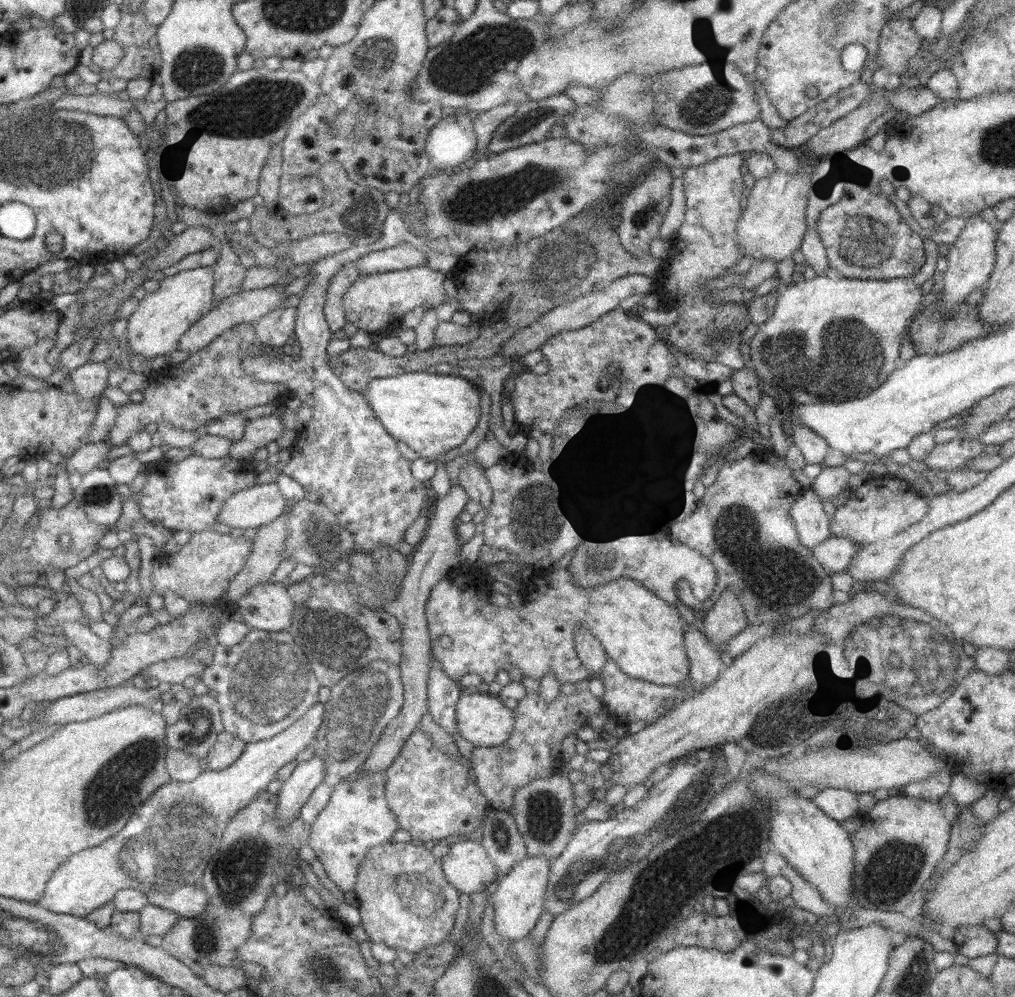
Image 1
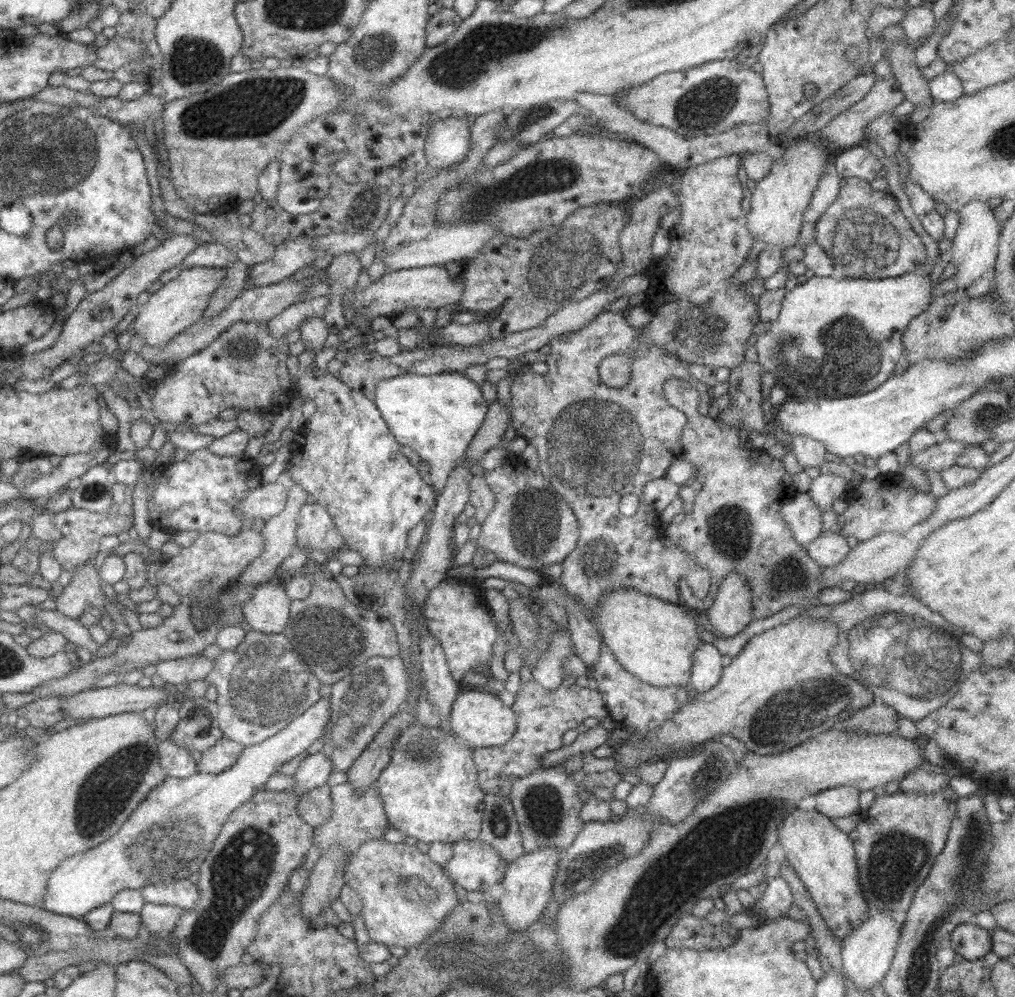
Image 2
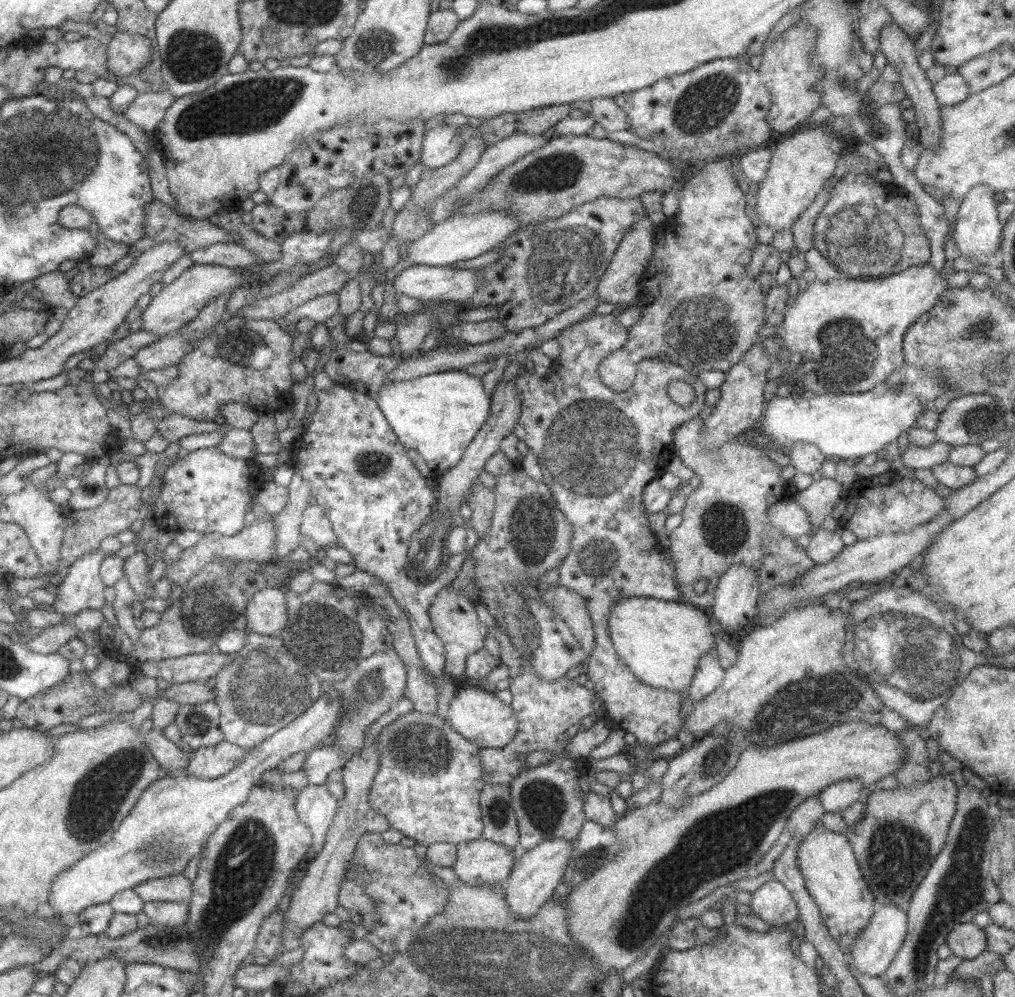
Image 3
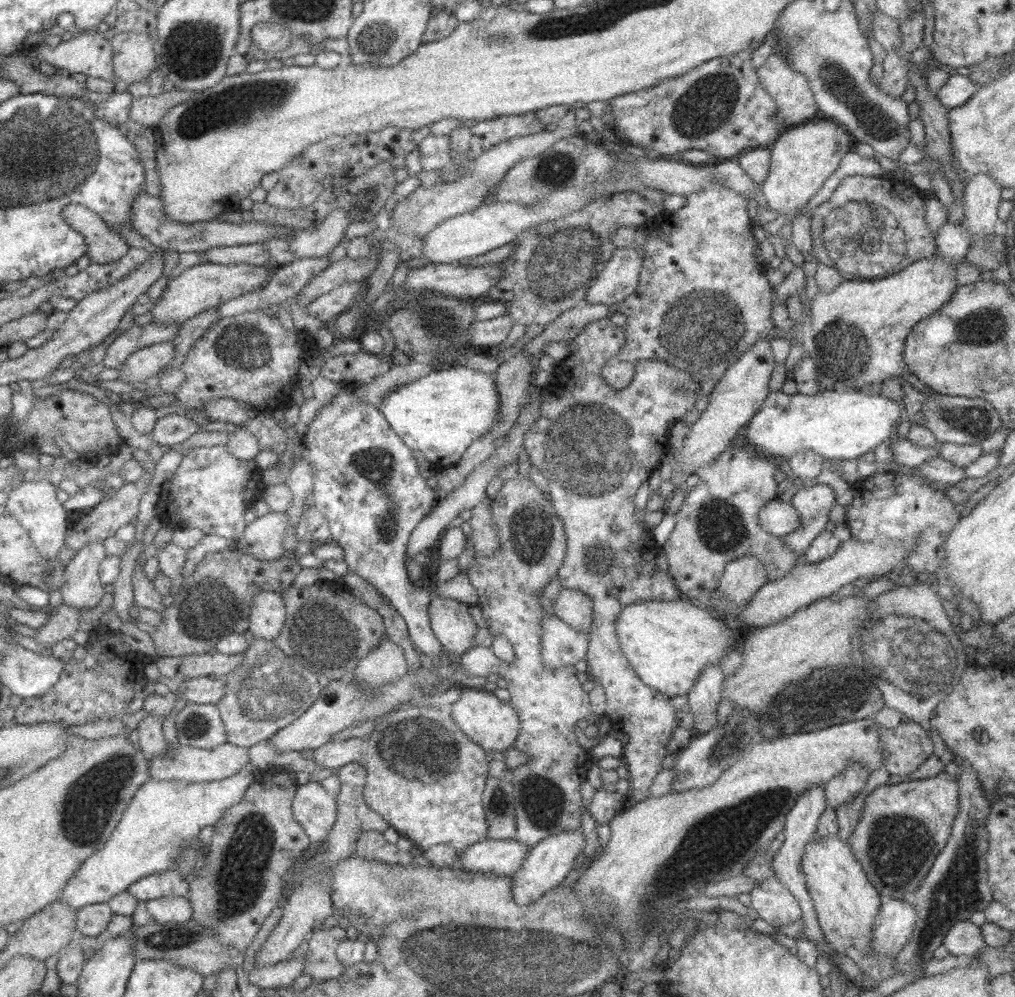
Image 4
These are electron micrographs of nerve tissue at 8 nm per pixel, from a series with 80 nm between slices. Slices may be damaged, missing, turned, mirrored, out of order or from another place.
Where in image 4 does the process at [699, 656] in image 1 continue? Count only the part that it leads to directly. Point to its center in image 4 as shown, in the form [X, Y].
[703, 698]

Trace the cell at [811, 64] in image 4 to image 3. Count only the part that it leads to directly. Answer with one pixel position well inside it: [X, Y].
[881, 127]

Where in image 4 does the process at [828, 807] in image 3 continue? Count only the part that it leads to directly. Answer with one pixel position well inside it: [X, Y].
[847, 784]

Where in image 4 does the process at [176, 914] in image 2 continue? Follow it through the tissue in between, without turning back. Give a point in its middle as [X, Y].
[170, 910]

